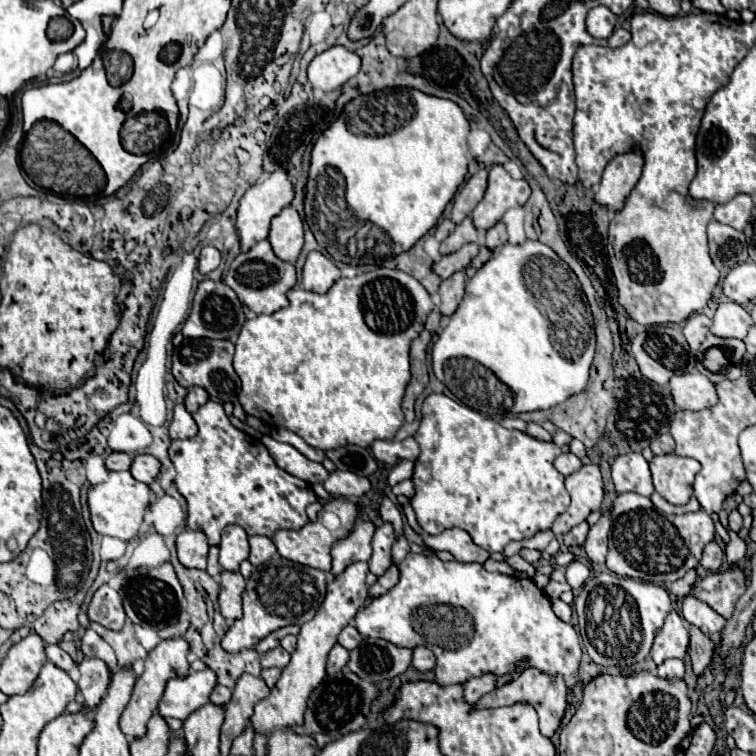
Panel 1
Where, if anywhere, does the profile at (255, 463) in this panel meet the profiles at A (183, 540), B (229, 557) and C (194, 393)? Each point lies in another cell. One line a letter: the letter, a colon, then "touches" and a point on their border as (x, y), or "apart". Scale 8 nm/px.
A: touches (201, 531)
B: touches (228, 525)
C: touches (199, 406)

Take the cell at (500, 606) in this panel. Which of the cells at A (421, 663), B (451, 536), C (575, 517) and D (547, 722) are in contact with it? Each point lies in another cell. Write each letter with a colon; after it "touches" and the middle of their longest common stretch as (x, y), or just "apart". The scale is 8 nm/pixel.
A: touches (431, 651)
B: touches (469, 562)
C: apart
D: touches (548, 675)

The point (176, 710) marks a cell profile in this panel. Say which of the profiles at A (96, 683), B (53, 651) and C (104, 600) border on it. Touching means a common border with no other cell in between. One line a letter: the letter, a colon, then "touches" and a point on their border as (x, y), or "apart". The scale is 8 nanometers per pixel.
A: apart
B: apart
C: apart

